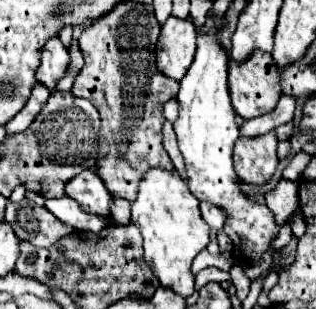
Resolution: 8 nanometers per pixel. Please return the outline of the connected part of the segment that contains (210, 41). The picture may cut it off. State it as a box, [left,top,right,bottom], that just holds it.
[173,16,279,262]

